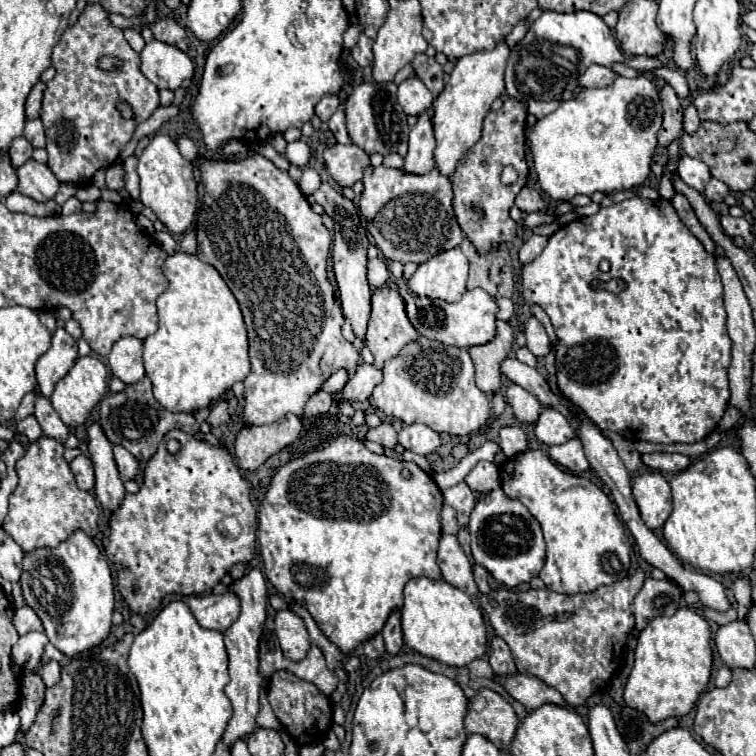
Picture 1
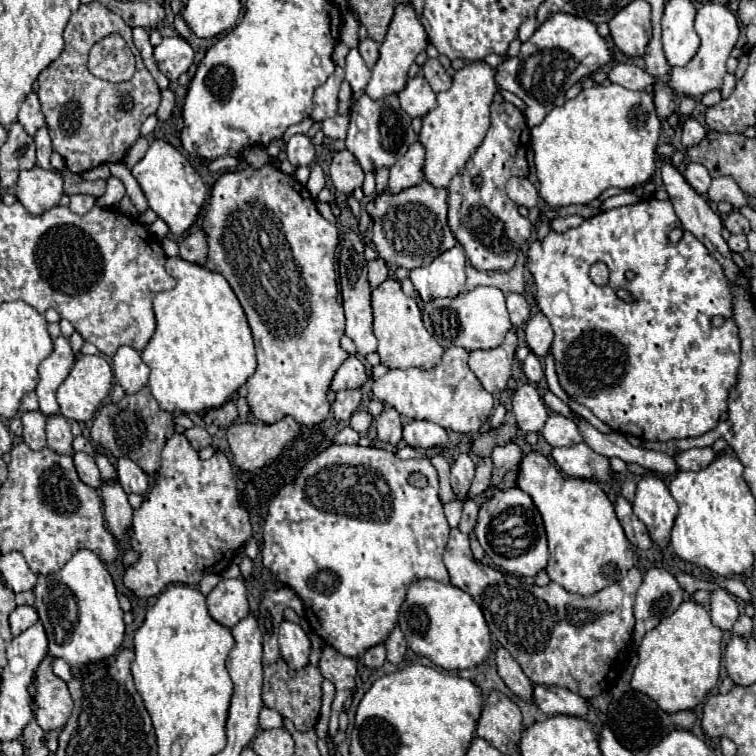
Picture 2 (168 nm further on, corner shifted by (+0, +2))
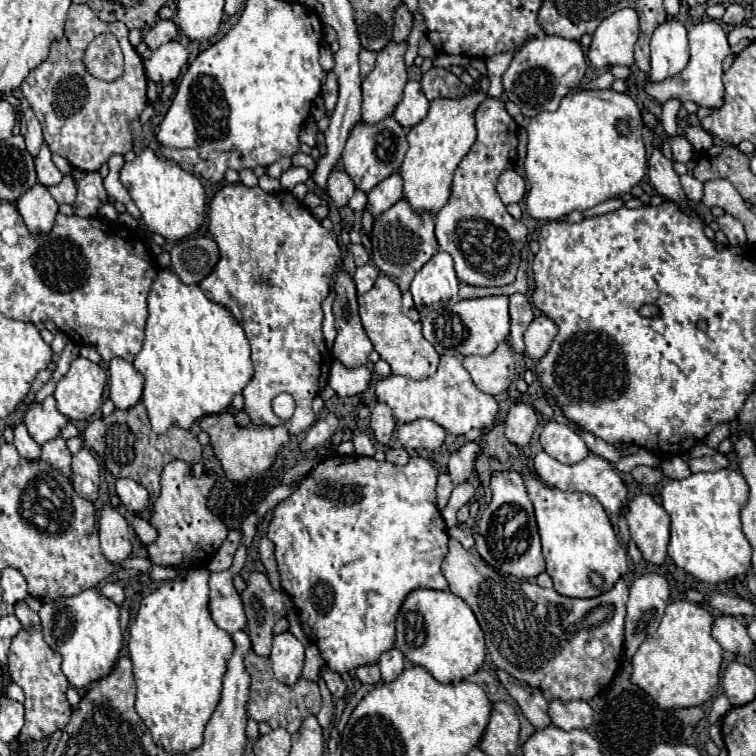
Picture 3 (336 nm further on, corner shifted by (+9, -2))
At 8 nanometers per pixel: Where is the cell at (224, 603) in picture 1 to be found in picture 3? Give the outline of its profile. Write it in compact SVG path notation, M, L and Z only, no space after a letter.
M241 542L230 569L210 572L210 614L212 614L212 620L228 634L234 634L246 628L244 606L240 600L240 594L234 588L233 580L234 575L239 573L245 565L244 557L247 557L247 554L244 542Z

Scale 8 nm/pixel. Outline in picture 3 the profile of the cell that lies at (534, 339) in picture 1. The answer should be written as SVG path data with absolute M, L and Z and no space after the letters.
M542 314L542 316L536 316L536 318L532 320L532 324L528 326L526 334L524 334L526 354L528 354L532 360L540 360L540 358L548 352L552 340L554 340L554 336L556 336L556 332L558 332L558 326L554 324L554 320L550 320L550 318L544 316L544 314Z

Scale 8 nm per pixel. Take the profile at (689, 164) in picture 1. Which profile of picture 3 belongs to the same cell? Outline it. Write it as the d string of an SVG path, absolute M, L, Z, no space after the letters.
M684 174L680 180L682 180L682 188L686 192L686 198L690 202L700 202L702 200L702 182L696 180L692 174Z

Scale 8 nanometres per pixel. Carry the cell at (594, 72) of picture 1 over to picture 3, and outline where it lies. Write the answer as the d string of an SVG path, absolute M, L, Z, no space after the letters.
M704 18L700 20L698 24L694 24L690 30L688 30L688 42L690 42L690 62L688 66L664 80L664 82L658 82L658 84L652 84L652 82L644 82L644 90L654 98L658 100L660 104L664 104L668 98L678 98L680 102L684 100L692 100L692 102L698 102L700 106L706 106L706 108L722 108L724 104L724 84L722 84L722 62L724 58L732 52L730 50L730 44L726 40L726 32L722 30L722 24L716 22L716 20L710 20L710 18Z

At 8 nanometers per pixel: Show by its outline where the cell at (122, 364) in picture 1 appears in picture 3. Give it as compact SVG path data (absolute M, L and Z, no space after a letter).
M122 358L110 362L110 400L118 410L132 408L142 398L142 388L144 376L130 362Z

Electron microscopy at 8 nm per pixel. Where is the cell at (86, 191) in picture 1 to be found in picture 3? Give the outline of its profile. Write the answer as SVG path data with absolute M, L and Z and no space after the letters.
M64 176L64 180L56 186L50 186L48 192L52 194L52 198L58 204L74 204L74 200L76 200L76 184L74 184L72 176Z

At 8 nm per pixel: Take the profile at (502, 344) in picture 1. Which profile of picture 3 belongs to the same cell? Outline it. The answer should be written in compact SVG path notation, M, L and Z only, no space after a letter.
M504 342L490 356L466 356L464 368L470 372L476 388L492 396L502 394L516 380L512 350Z

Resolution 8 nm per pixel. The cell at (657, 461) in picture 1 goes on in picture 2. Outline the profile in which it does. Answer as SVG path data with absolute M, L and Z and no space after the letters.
M691 448L685 452L679 452L675 456L675 462L679 470L701 470L715 458L715 452L711 448Z

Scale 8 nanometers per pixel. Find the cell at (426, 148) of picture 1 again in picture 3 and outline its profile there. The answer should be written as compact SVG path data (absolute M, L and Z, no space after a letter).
M400 174L388 176L388 180L380 182L372 192L368 192L366 210L372 212L374 218L380 218L384 210L394 206L402 198L402 178Z

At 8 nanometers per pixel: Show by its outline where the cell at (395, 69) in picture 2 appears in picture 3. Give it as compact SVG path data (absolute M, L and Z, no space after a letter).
M390 42L378 52L376 68L362 82L362 122L378 124L384 116L392 116L396 104L402 100L408 82L404 64L406 42Z

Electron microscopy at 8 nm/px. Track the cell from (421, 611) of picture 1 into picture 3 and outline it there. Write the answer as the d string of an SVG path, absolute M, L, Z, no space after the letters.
M414 590L396 620L396 648L416 666L424 666L438 682L452 684L474 674L486 658L484 632L470 606L452 592Z

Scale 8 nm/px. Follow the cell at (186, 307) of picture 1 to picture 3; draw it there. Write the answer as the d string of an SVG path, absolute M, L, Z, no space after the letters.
M168 268L160 270L152 284L148 296L148 312L150 316L146 322L146 340L140 354L134 358L134 368L146 378L142 402L148 410L152 432L164 434L172 426L188 430L200 418L226 410L234 394L242 392L242 388L252 380L250 346L242 326L224 306L210 302L196 284L186 286Z

